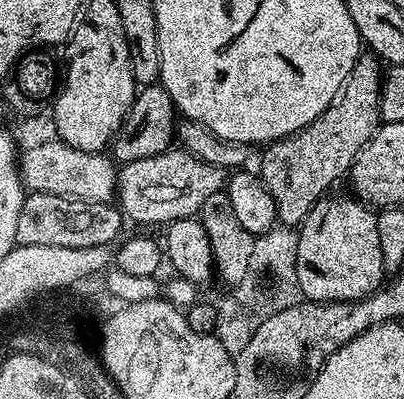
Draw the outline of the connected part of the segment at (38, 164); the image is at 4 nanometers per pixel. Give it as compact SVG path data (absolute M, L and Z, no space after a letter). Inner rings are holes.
M51 139L31 147L20 157L22 184L27 190L61 197L74 197L77 201L105 205L115 200L118 192L118 170L114 158L105 152L76 151L63 141Z

